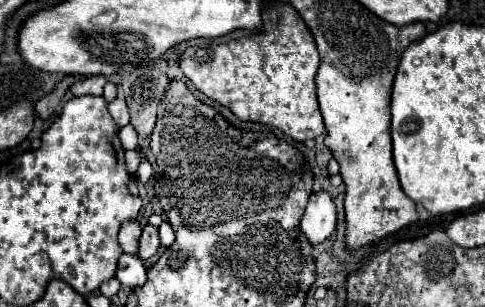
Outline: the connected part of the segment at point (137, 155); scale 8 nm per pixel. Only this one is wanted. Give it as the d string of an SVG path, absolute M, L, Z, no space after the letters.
M135 149L135 151L127 151L125 153L125 159L127 159L127 167L129 167L129 171L133 173L133 171L137 171L137 167L139 167L139 163L141 163L141 159L145 157L145 153L141 151L141 149Z

